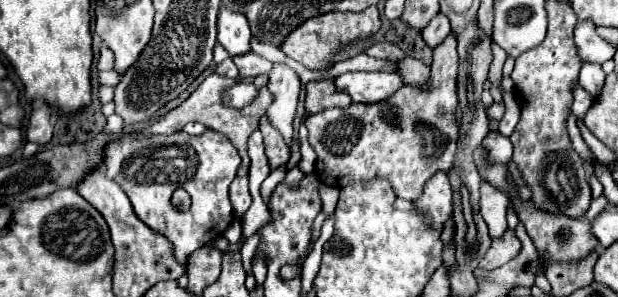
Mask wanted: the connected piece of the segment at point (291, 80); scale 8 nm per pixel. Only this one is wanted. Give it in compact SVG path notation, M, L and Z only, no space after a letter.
M275 63L269 73L269 93L273 95L273 103L267 109L267 117L271 125L283 135L287 147L291 149L293 141L293 119L297 109L297 97L301 91L301 81L295 71L287 65Z

